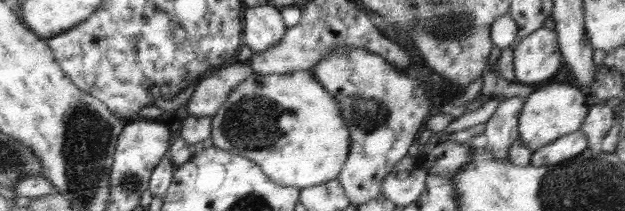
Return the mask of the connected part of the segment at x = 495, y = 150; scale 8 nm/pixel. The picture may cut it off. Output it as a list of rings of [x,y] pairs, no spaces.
[[[501,98],[491,118],[485,123],[486,148],[499,161],[510,161],[510,147],[518,140],[518,118],[525,98]]]

